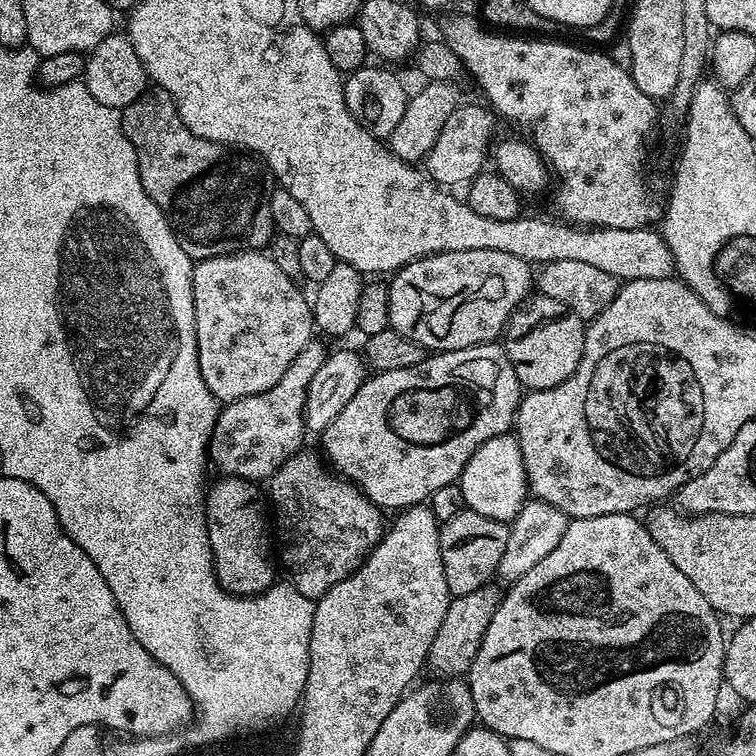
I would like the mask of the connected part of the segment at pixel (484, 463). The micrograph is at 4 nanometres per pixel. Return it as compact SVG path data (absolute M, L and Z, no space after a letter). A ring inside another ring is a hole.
M515 435L495 436L490 442L482 442L482 446L470 454L470 462L466 462L458 481L459 488L467 511L494 518L503 524L515 519L530 496L526 466Z

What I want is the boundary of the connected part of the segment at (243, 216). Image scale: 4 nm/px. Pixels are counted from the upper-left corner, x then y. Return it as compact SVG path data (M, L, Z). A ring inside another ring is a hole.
M155 86L145 87L141 96L126 105L120 112L120 125L136 151L146 194L150 194L156 205L168 214L182 250L186 250L193 262L215 256L230 256L245 250L264 250L268 243L268 247L273 243L270 198L274 188L264 181L265 169L255 155L227 144L216 144L191 132L178 114L176 99L166 90Z

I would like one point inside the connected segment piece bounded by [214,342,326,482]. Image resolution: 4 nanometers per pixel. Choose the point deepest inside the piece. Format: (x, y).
(256, 434)

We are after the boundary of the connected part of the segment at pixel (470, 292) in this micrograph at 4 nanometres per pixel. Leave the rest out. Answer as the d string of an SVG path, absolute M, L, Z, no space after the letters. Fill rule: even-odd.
M497 248L435 252L433 256L412 260L396 269L388 284L391 331L433 353L491 344L507 328L512 313L529 299L534 288L532 266L529 261Z

